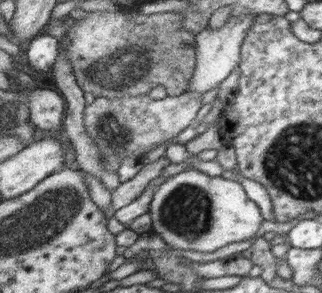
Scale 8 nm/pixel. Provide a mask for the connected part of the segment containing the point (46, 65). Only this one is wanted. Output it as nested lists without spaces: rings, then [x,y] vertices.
[[[43,33],[25,46],[24,53],[33,70],[40,74],[52,74],[60,54],[60,40]]]

